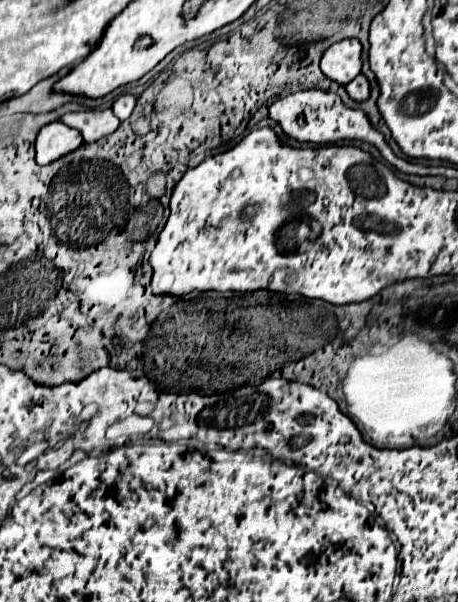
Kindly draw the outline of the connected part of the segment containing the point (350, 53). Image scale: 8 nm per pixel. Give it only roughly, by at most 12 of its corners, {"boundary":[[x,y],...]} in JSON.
{"boundary":[[356,38],[332,44],[320,62],[338,84],[362,70],[362,44]]}

